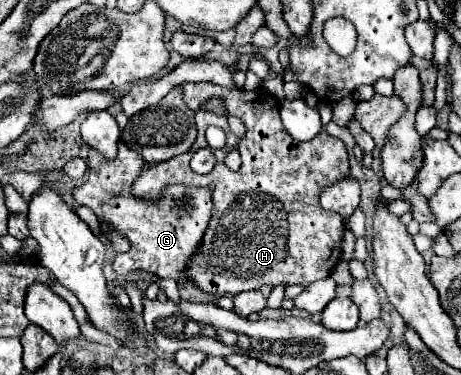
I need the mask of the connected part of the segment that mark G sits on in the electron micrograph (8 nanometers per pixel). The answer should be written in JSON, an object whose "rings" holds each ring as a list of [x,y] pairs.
{"rings":[[[119,142],[119,154],[115,162],[107,162],[99,152],[91,150],[87,180],[81,186],[75,186],[71,190],[77,204],[87,206],[95,212],[99,222],[109,224],[115,232],[125,236],[131,244],[127,252],[117,255],[113,262],[116,273],[126,276],[134,270],[147,270],[153,272],[159,278],[175,278],[185,280],[185,264],[191,258],[191,254],[197,250],[207,222],[209,214],[213,210],[211,204],[211,190],[201,188],[187,188],[187,186],[169,186],[165,198],[159,204],[143,202],[133,198],[131,184],[135,176],[143,168],[143,158],[135,154],[135,150],[129,150],[123,142]]]}

